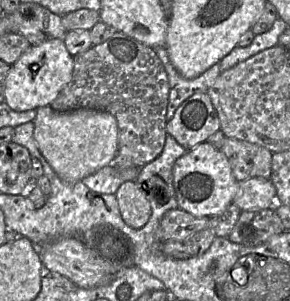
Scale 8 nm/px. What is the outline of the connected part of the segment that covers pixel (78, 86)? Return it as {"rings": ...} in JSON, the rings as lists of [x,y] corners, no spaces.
{"rings":[[[120,31],[99,45],[73,57],[70,82],[51,107],[57,112],[97,109],[112,114],[119,128],[118,154],[128,157],[137,168],[156,159],[163,151],[169,82],[163,64],[153,48]]]}

